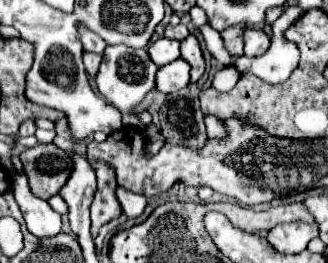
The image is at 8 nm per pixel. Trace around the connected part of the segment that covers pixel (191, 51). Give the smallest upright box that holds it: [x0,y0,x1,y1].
[180,35,206,83]

